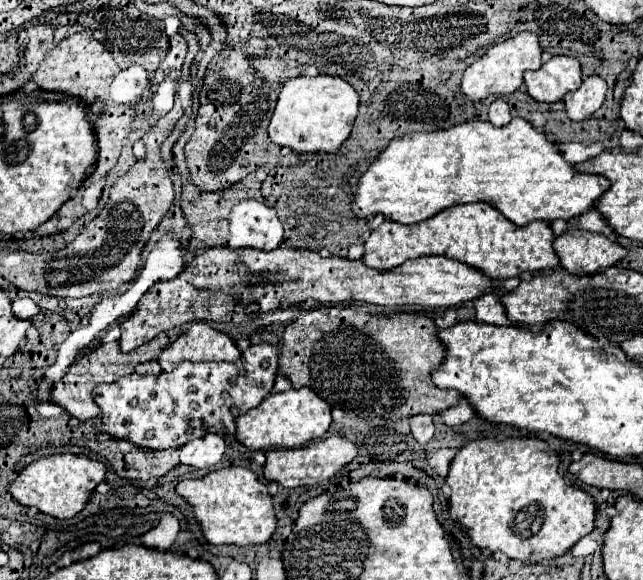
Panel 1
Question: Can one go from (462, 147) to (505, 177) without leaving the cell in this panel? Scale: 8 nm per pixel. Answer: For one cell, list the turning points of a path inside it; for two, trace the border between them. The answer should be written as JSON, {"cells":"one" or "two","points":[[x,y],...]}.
{"cells":"one","points":[[495,178]]}

